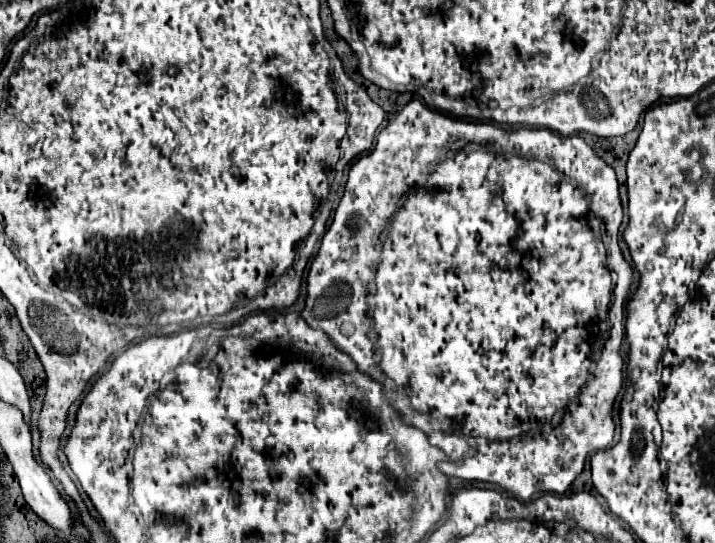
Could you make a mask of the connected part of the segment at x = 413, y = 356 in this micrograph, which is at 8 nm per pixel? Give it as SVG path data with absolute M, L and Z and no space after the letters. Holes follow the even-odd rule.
M410 100L404 108L402 108L402 112L394 118L394 120L390 120L388 122L388 126L378 134L378 140L376 140L376 146L374 146L374 150L372 152L368 152L368 154L364 154L362 158L358 158L358 162L354 162L352 164L352 168L350 168L350 172L348 172L348 182L346 182L346 190L344 190L344 196L342 196L342 200L340 200L340 204L338 204L338 208L336 208L336 212L334 212L334 220L332 220L332 226L326 230L326 236L324 236L324 240L322 240L322 244L320 244L320 250L318 250L318 254L314 256L314 260L312 260L312 270L308 272L308 278L306 278L306 290L308 290L308 296L306 296L306 306L304 306L304 310L302 310L302 318L308 322L308 326L310 328L314 328L314 330L322 330L328 338L330 338L330 342L340 350L340 352L344 352L344 354L348 354L354 362L356 362L356 366L358 366L358 370L362 372L362 374L368 374L372 380L376 380L376 382L380 382L382 386L384 386L384 392L386 392L386 396L388 396L388 400L390 400L390 406L400 414L400 418L408 424L408 426L418 426L418 430L422 430L422 432L426 432L428 434L428 438L430 438L430 444L434 444L436 446L436 438L440 436L440 438L446 438L444 440L444 444L440 446L444 452L446 452L446 456L448 456L448 460L446 462L440 462L438 464L438 470L442 470L446 476L454 476L454 478L460 478L460 480L478 480L478 482L490 482L490 484L498 484L504 492L508 492L508 494L512 494L514 498L520 498L520 500L524 500L524 502L528 502L528 500L532 500L534 496L538 496L538 494L544 494L544 492L554 492L554 494L564 494L566 490L568 490L568 486L574 482L574 478L582 472L582 468L584 468L584 462L586 462L586 458L588 458L588 454L592 452L592 450L604 450L604 448L608 448L610 444L612 444L612 438L614 438L614 428L616 428L616 424L614 424L614 418L612 418L612 412L614 412L614 404L616 404L616 396L618 396L618 392L620 392L620 388L622 388L622 368L624 368L624 358L622 358L622 354L620 354L620 348L622 348L622 344L624 343L625 339L625 326L624 320L626 320L626 304L628 304L628 300L630 300L630 286L632 286L632 279L633 279L633 267L625 260L622 250L620 250L620 246L618 246L618 230L620 230L620 224L622 224L622 218L624 218L624 212L622 212L622 202L620 202L620 192L618 192L618 180L616 180L616 172L614 172L614 168L612 166L608 166L596 152L594 152L594 148L592 146L588 146L586 144L586 140L582 138L582 136L562 136L562 134L558 134L558 132L554 132L554 130L548 130L548 128L518 128L518 130L504 130L504 128L500 128L500 126L496 126L496 124L490 124L490 122L468 122L468 120L460 120L460 118L452 118L452 116L448 116L448 114L444 114L444 112L440 112L440 110L434 110L434 108L430 108L430 106L426 106L424 102L420 102L420 100ZM470 144L480 144L476 150L466 150L464 146L470 146ZM434 164L434 170L430 170L428 174L426 174L426 180L424 182L420 182L418 186L416 186L416 182L418 182L418 176L422 176L430 166ZM404 196L404 204L396 210L396 204L400 202L400 198ZM596 216L604 222L604 244L606 244L606 248L608 248L608 256L606 256L606 248L604 248L604 244L602 244L602 230L600 230L600 220L596 218ZM384 224L386 224L386 230L384 230L384 246L382 246L382 252L380 252L380 264L378 264L378 268L376 268L376 278L374 278L374 262L378 262L378 250L380 250L380 234L382 234L382 228L384 228ZM610 272L612 274L616 274L616 282L614 282L614 306L610 306L612 304L612 280L610 280ZM374 292L374 298L376 298L376 306L372 308L372 322L370 322L370 318L366 316L366 312L368 312L368 296ZM394 386L398 388L398 390L406 390L406 394L408 394L408 398L410 398L410 402L408 402L408 398L404 396L404 394L400 394L400 392L396 392L394 390ZM558 414L564 414L562 416L562 420L560 420L560 424L558 426L554 426L554 428L550 428L550 430L544 430L552 420L554 420L554 416L558 416ZM436 420L456 420L458 422L458 428L460 428L460 432L466 436L462 436L462 434L458 434L458 432L452 432L452 430L444 430Z

